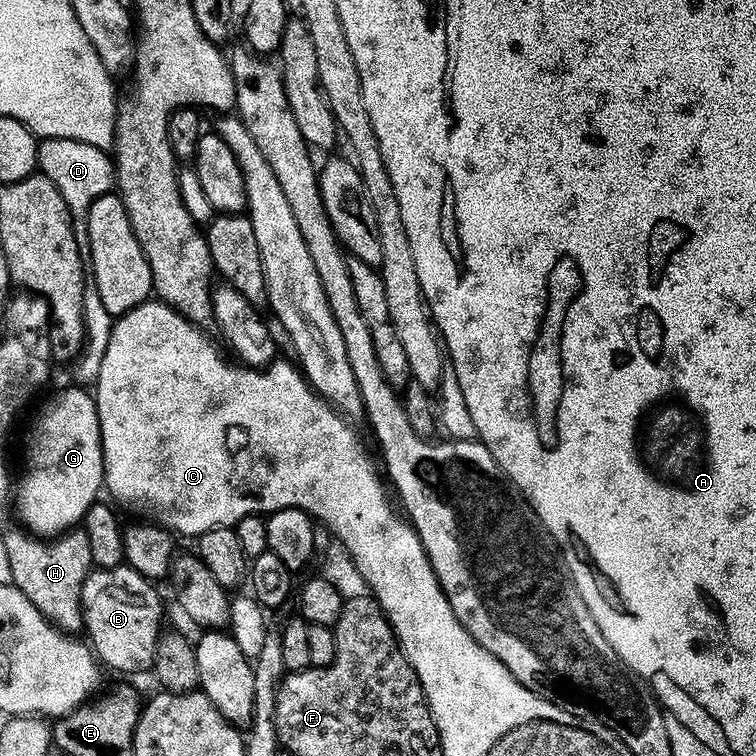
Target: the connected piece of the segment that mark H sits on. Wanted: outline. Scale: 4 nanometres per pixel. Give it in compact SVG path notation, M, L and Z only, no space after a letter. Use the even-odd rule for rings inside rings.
M19 527L8 528L2 536L6 546L6 558L10 558L12 584L52 624L52 627L64 634L76 634L84 626L84 611L80 595L90 569L90 542L83 530L69 530L55 538L33 536Z

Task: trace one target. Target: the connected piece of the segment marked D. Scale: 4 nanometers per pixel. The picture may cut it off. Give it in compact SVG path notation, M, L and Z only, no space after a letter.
M44 138L36 146L36 163L39 171L46 178L50 178L54 186L58 186L72 219L74 238L81 250L87 249L90 242L88 233L90 206L94 206L99 196L109 195L116 182L113 157L98 146L88 145L74 138Z

